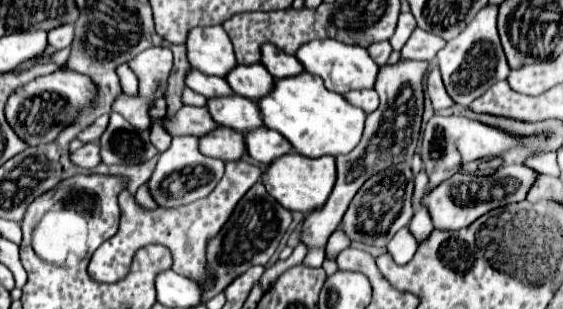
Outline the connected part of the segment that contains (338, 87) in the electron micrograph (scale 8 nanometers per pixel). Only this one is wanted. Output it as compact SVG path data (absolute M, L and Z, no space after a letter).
M312 40L300 46L300 50L296 52L296 58L302 62L306 72L320 76L324 80L324 86L332 92L344 94L344 92L358 90L358 88L374 88L378 64L368 56L366 48L348 46L336 40Z

